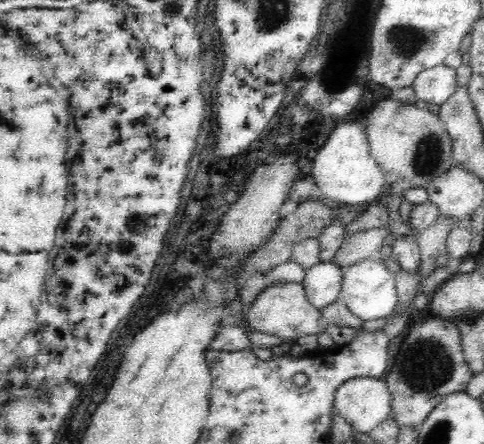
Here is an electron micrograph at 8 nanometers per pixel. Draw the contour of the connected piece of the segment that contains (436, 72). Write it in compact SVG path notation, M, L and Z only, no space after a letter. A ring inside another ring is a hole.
M444 64L422 70L412 85L417 99L429 104L443 104L455 93L458 82L455 69Z

